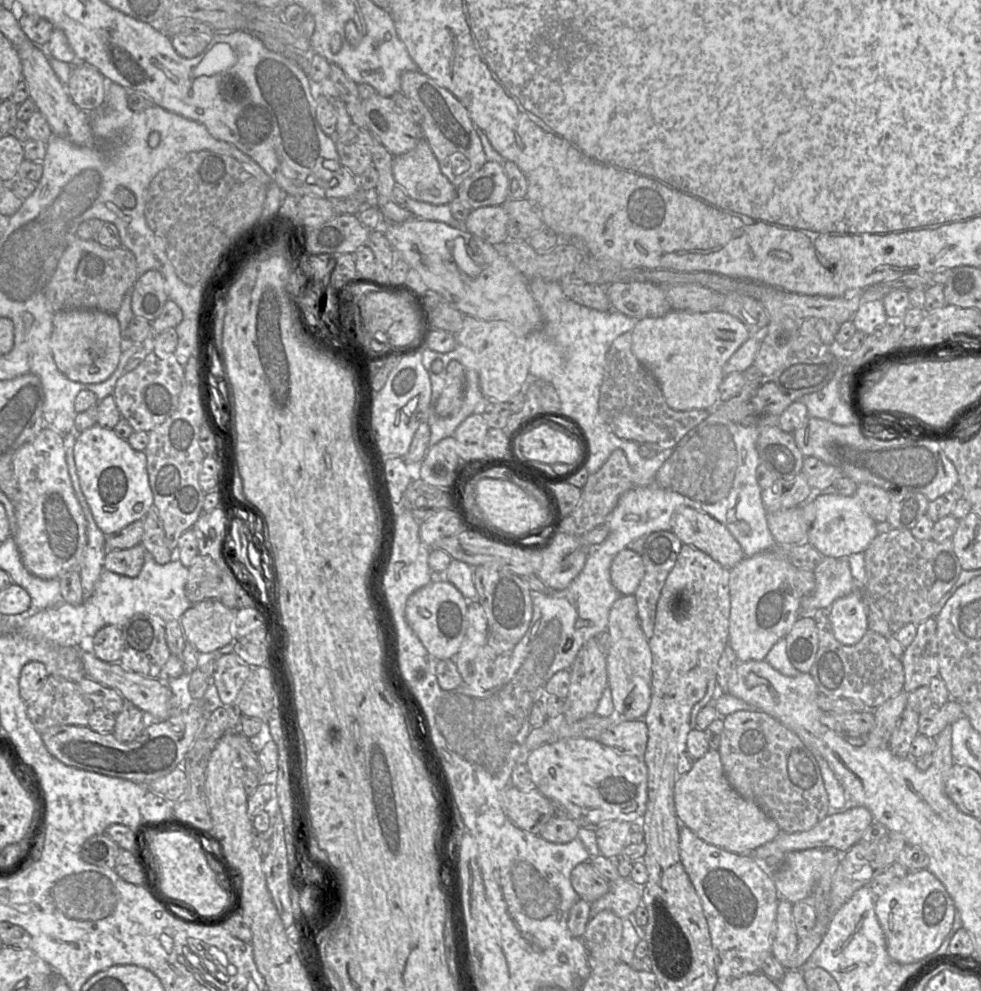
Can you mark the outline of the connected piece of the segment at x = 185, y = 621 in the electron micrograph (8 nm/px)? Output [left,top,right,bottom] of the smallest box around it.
[179,599,237,652]

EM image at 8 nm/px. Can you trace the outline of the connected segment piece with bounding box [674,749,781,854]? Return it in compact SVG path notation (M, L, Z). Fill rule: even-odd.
M709 749L704 756L694 760L687 773L678 775L674 784L674 806L680 826L688 827L711 845L738 854L750 854L781 832L775 820L732 788L715 749Z

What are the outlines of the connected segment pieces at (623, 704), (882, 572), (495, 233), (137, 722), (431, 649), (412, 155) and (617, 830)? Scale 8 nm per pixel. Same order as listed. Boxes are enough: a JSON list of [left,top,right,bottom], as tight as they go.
[[606,595,652,721],[863,529,963,633],[464,206,509,245],[113,701,162,742],[404,581,468,660],[393,139,457,205],[595,820,631,858]]

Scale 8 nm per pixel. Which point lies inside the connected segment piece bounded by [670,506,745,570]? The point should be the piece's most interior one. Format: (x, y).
(698, 529)

